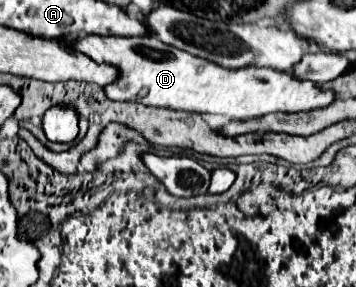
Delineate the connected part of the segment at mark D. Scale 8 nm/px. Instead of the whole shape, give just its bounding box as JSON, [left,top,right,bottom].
[70,36,336,120]

